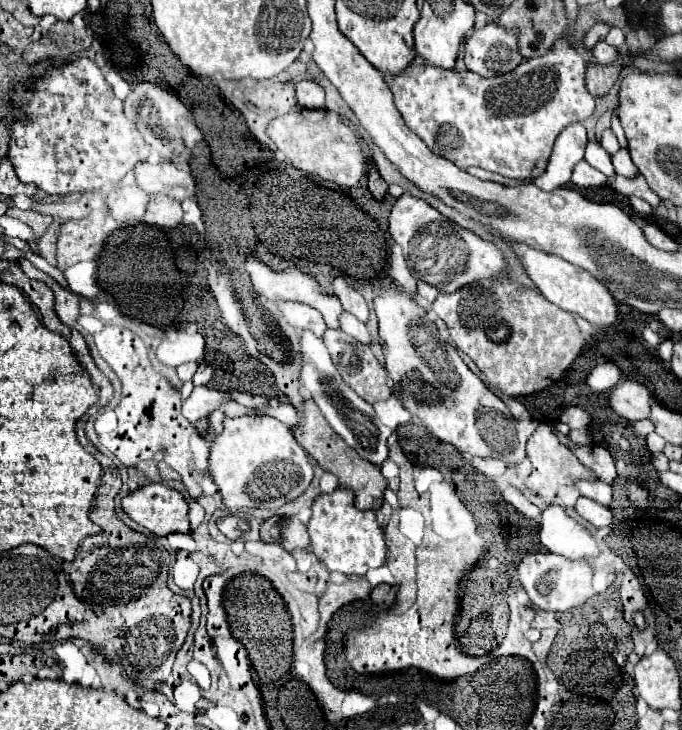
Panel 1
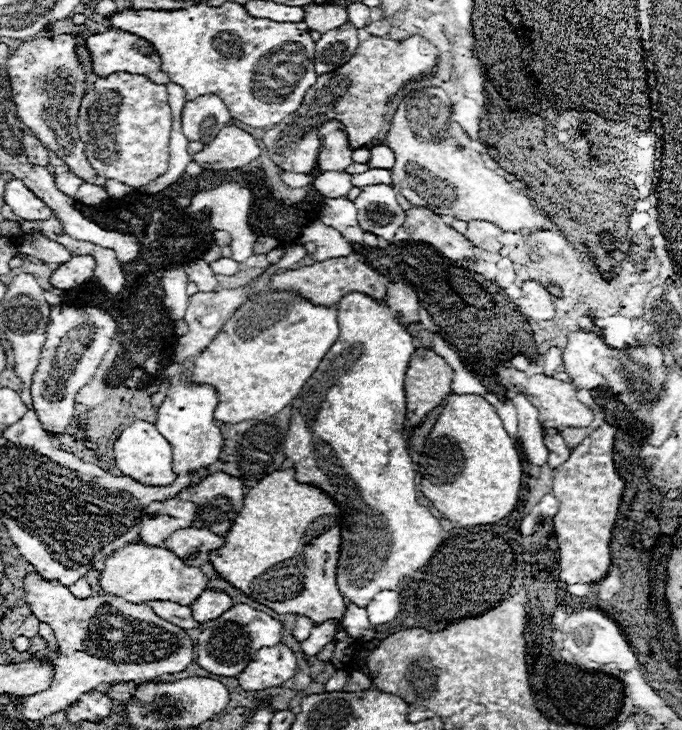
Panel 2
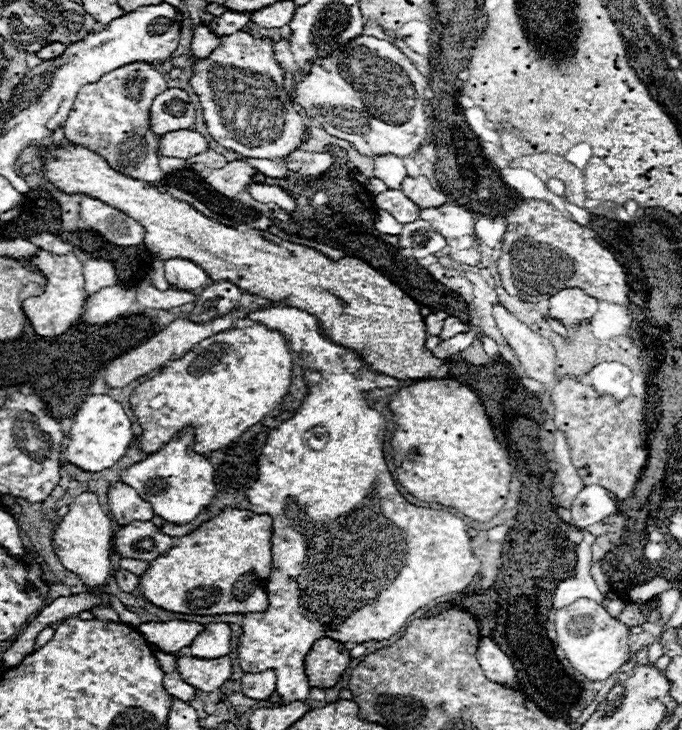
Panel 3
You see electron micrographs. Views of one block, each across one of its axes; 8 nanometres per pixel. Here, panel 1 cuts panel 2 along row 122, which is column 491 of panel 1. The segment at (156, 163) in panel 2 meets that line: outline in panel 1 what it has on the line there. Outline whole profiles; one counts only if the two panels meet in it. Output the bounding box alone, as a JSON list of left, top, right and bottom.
[390,38,594,180]

